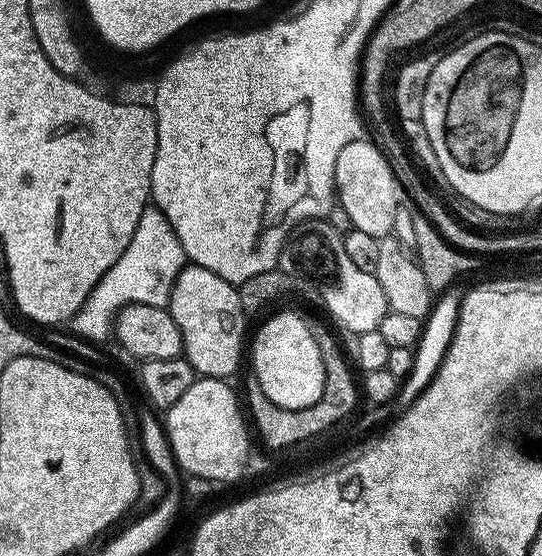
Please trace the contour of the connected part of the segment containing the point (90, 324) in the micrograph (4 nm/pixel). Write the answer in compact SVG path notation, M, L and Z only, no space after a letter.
M148 207L141 214L127 252L97 280L87 292L80 308L71 314L68 321L71 329L78 336L90 341L107 340L113 332L112 320L124 305L146 303L157 307L167 306L172 283L180 269L186 265L184 247L178 235L179 230L164 217L162 211Z

